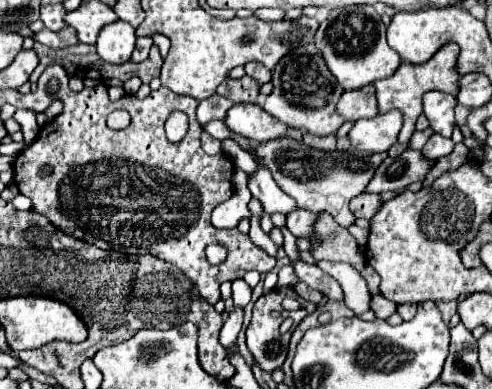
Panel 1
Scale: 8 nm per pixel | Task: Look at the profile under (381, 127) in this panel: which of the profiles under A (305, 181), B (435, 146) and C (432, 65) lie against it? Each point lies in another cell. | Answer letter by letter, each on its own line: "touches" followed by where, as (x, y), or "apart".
A: touches (365, 152)
B: apart
C: touches (402, 119)

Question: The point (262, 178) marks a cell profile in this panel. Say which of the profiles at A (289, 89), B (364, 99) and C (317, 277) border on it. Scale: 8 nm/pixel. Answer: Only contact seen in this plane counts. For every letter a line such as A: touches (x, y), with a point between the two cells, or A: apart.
A: apart
B: apart
C: apart

